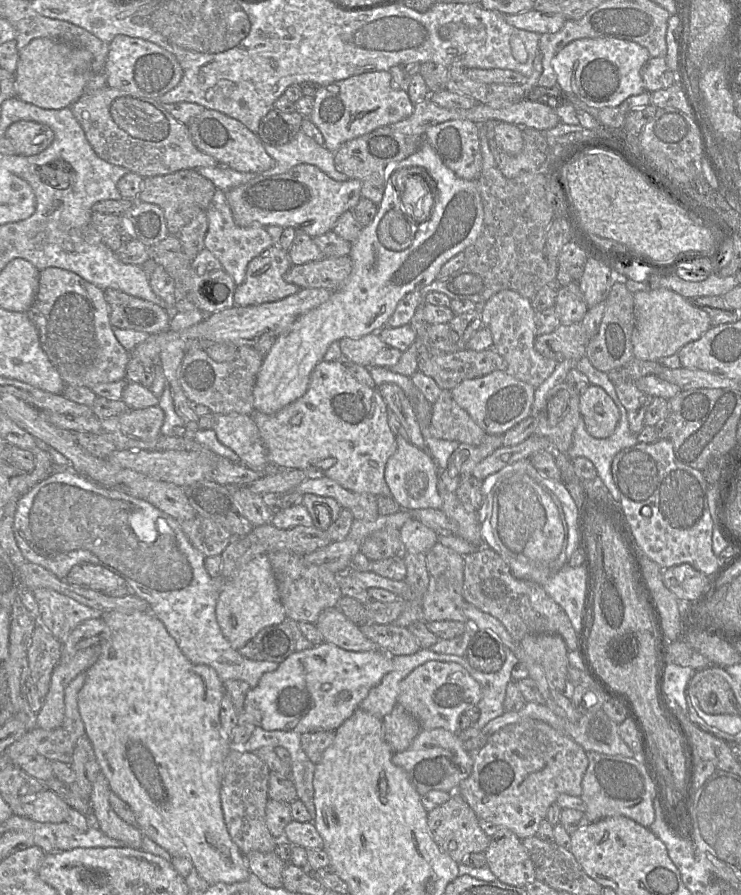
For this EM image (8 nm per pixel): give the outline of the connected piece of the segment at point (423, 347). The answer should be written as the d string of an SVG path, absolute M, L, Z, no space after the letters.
M424 303L418 307L409 323L416 332L414 343L418 351L418 370L424 375L432 378L441 390L452 390L464 380L482 377L496 370L506 371L506 361L494 350L494 348L483 351L462 349L457 352L443 352L430 346L427 334L427 327L429 324L424 319L423 308Z

